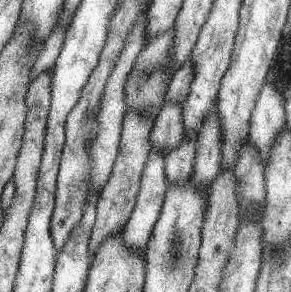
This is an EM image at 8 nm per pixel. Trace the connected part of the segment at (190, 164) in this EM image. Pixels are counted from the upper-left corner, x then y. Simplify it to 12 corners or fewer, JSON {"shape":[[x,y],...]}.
{"shape":[[186,135],[179,148],[166,153],[167,178],[191,179],[198,135]]}

